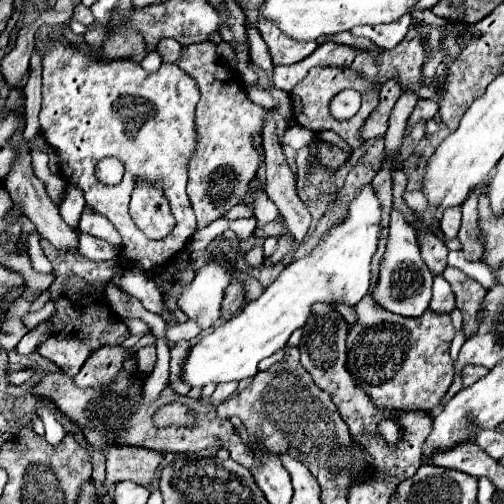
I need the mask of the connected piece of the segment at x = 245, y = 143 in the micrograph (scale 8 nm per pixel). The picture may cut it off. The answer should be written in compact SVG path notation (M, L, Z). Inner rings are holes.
M162 40L158 46L162 62L178 64L186 74L190 74L200 88L200 102L196 106L196 132L198 144L188 164L188 196L198 218L198 228L222 218L238 200L246 194L248 182L256 176L260 164L260 152L252 146L252 134L262 130L262 120L266 116L264 108L250 102L238 82L238 72L222 64L216 58L216 44L194 44L188 46L186 56L180 58L180 44L176 40Z

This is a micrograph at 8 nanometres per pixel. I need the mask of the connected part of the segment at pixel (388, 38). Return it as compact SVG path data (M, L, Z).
M404 14L400 16L398 20L394 20L392 24L376 24L376 26L354 26L350 32L354 36L366 36L370 38L372 42L376 42L380 48L396 48L402 38L406 36L408 32L408 26L410 26L410 20L412 16L410 14Z

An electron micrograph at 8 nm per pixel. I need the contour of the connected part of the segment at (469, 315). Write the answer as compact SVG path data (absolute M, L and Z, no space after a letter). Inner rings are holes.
M451 266L445 268L442 276L452 286L452 292L456 296L456 308L462 312L464 332L466 332L466 338L468 338L470 332L474 332L474 328L476 328L476 314L480 310L486 288L480 286L476 280L466 276L464 272L460 272L460 270Z

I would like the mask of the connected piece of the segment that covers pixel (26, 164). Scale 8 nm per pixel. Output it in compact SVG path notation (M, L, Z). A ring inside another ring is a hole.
M24 152L22 158L12 166L10 174L6 176L4 180L4 186L10 194L10 198L16 202L16 204L22 204L26 216L32 220L32 224L36 226L36 230L40 232L42 238L46 238L56 250L64 250L64 252L78 252L78 230L66 226L66 222L62 220L60 212L58 212L58 206L48 198L46 194L46 188L44 188L44 182L36 178L34 170L32 170L32 164L30 164L30 156Z

